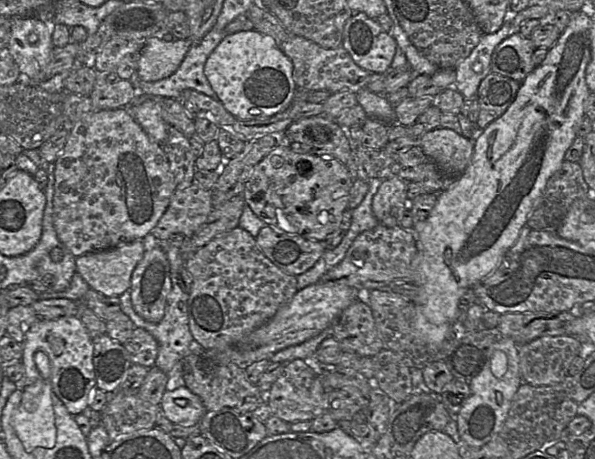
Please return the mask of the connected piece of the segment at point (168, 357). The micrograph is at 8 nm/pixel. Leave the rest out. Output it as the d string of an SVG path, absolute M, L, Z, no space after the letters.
M169 240L157 241L157 246L162 248L166 253L170 264L170 277L172 289L167 298L165 314L162 320L158 323L151 323L140 317L134 310L130 289L119 296L121 301L121 311L124 312L134 323L136 327L143 328L148 331L158 342L158 355L155 361L155 366L161 369L164 373L169 373L174 366L185 358L196 346L196 341L190 332L188 319L188 299L189 294L185 293L179 285L179 276L182 267L185 265L185 260L180 253L179 248L173 246Z

